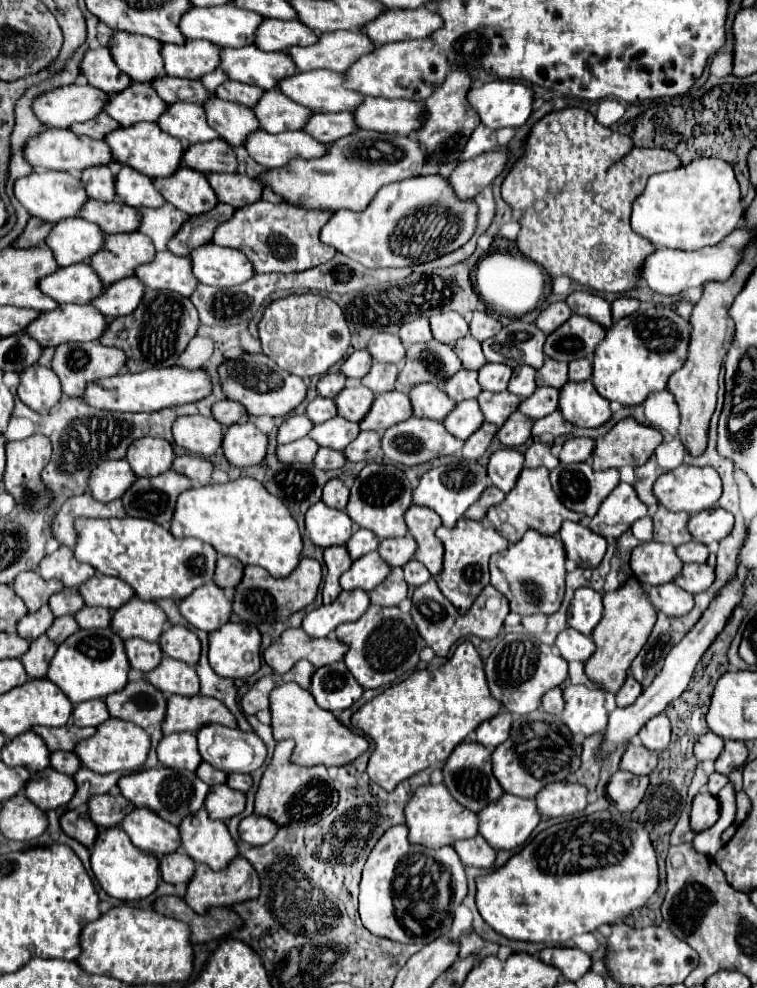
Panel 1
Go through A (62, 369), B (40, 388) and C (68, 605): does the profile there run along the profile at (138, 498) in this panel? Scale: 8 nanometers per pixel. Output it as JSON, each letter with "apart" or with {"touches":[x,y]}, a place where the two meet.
{"A":"apart","B":"apart","C":"apart"}

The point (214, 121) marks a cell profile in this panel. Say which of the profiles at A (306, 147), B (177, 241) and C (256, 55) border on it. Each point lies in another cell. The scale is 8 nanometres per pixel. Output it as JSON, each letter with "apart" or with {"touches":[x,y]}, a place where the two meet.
{"A":{"touches":[248,134]},"B":"apart","C":"apart"}

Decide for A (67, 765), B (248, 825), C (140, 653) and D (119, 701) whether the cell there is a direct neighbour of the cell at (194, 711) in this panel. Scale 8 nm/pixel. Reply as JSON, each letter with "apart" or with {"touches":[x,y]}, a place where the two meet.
{"A":"apart","B":"apart","C":"apart","D":{"touches":[165,710]}}

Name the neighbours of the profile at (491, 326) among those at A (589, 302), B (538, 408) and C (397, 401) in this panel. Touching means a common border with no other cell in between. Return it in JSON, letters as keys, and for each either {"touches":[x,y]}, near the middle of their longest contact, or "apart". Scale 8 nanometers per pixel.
{"A":"apart","B":"apart","C":"apart"}

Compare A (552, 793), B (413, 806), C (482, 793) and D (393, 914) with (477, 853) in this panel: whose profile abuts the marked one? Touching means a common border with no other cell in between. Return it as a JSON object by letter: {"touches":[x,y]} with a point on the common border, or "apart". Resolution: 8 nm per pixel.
{"A":"apart","B":{"touches":[465,838]},"C":"apart","D":{"touches":[458,856]}}

